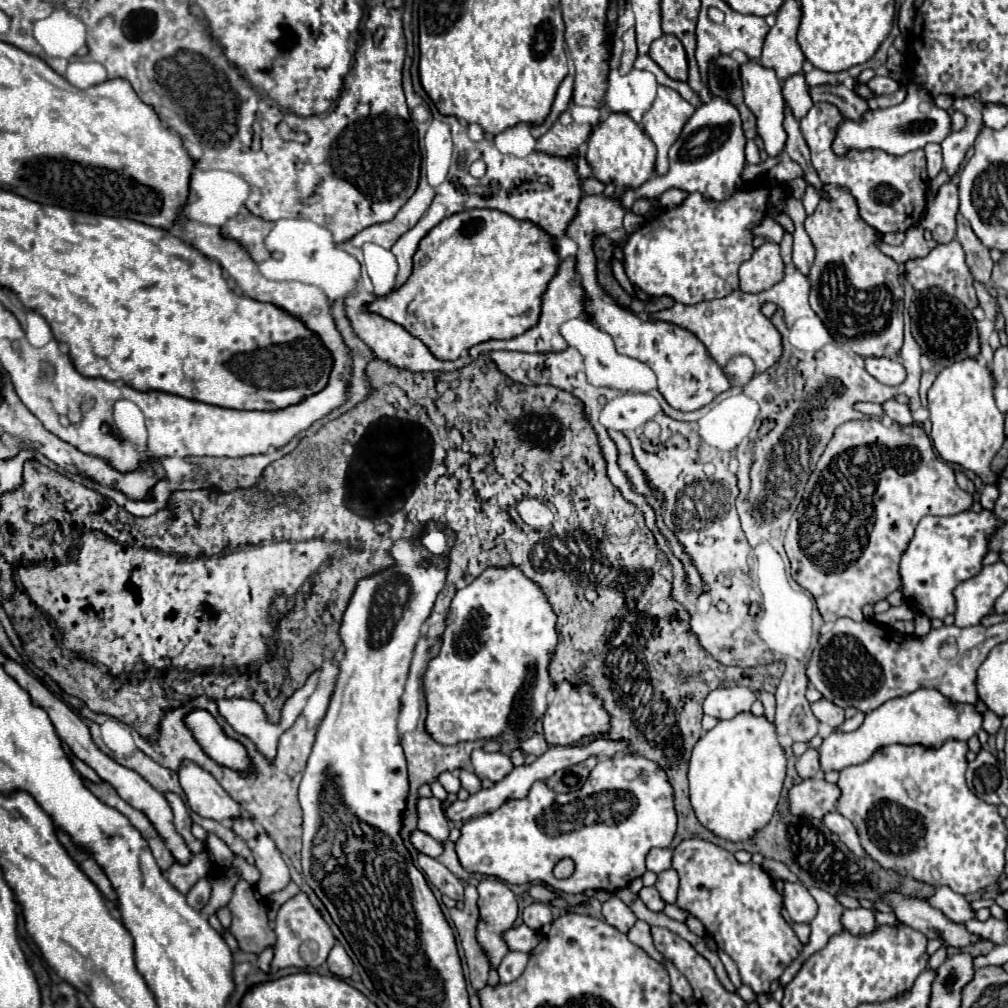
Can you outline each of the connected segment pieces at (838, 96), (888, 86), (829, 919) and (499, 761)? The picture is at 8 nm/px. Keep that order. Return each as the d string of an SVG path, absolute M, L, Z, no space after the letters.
M838 84L838 86L816 86L810 88L810 96L814 102L828 102L838 106L838 110L846 116L846 118L860 118L860 114L864 114L866 100L860 98L850 84Z
M874 76L868 84L866 84L874 94L892 94L894 90L898 90L898 82L892 80L890 76Z
M806 886L808 892L814 896L814 900L818 902L818 914L816 918L810 922L810 940L808 944L804 944L802 952L798 954L798 958L784 970L784 974L780 976L780 988L774 992L774 1000L781 1002L784 997L784 988L792 982L792 978L798 974L798 970L802 968L802 964L812 956L816 954L818 950L822 950L826 944L828 944L828 938L832 934L840 934L844 928L840 926L840 910L844 910L836 898L816 886Z
M474 750L472 752L472 768L478 778L488 778L492 782L498 782L508 774L514 764L504 752L484 752L484 750Z

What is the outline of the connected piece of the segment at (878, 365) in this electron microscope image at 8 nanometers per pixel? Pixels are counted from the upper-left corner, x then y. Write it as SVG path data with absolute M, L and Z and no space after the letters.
M866 358L864 368L870 376L886 386L900 386L906 380L906 370L898 360L890 358Z

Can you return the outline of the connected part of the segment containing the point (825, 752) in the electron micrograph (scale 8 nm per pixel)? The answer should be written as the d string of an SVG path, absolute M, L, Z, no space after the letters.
M916 690L908 696L894 698L884 706L876 708L874 712L866 714L864 724L854 732L832 732L824 738L820 746L820 764L824 772L830 770L844 770L852 764L866 762L876 748L886 746L888 742L920 742L924 746L940 746L948 738L968 740L982 728L982 716L974 712L974 706L960 706L948 702L938 690Z

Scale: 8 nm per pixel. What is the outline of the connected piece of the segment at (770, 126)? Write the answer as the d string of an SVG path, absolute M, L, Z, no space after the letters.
M746 62L740 68L742 72L742 86L744 86L744 100L746 106L752 110L752 114L756 116L756 130L760 134L760 138L764 140L764 148L766 154L770 158L780 156L782 152L786 152L786 132L784 132L784 98L782 98L782 84L776 78L774 70L768 70L756 62Z

